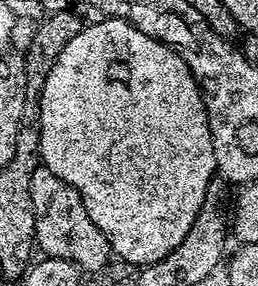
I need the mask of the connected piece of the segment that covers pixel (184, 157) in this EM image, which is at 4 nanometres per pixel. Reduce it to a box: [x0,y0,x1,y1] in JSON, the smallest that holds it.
[41,17,217,267]

